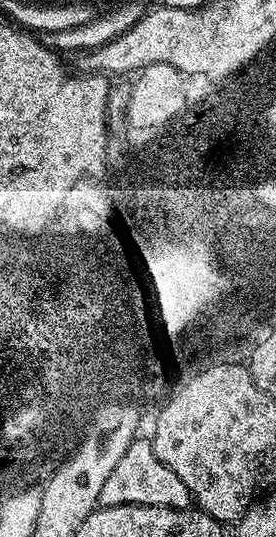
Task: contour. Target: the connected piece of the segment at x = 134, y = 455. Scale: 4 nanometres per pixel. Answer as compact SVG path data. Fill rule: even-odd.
M133 438L132 443L122 453L118 465L110 472L110 477L102 484L99 500L100 507L121 507L122 505L138 505L139 507L179 507L188 509L193 506L192 495L178 481L178 475L154 453L151 442L147 438Z

